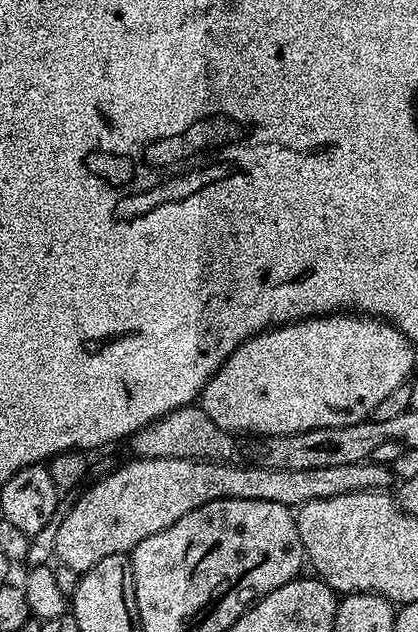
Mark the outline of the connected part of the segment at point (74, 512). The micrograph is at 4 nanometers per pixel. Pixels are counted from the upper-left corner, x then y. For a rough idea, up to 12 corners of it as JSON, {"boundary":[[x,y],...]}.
{"boundary":[[140,457],[76,496],[54,556],[82,575],[226,497],[387,491],[392,466],[273,471]]}

